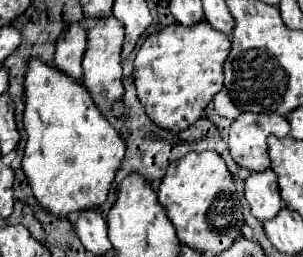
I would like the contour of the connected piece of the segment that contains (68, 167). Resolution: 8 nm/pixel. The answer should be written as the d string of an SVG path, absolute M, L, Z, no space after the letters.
M81 23L71 25L55 43L53 65L59 69L31 57L23 83L27 145L21 167L31 183L35 199L59 217L101 205L125 155L125 143L117 129L99 113L89 91L79 83L83 77L81 59L85 47L87 29Z

